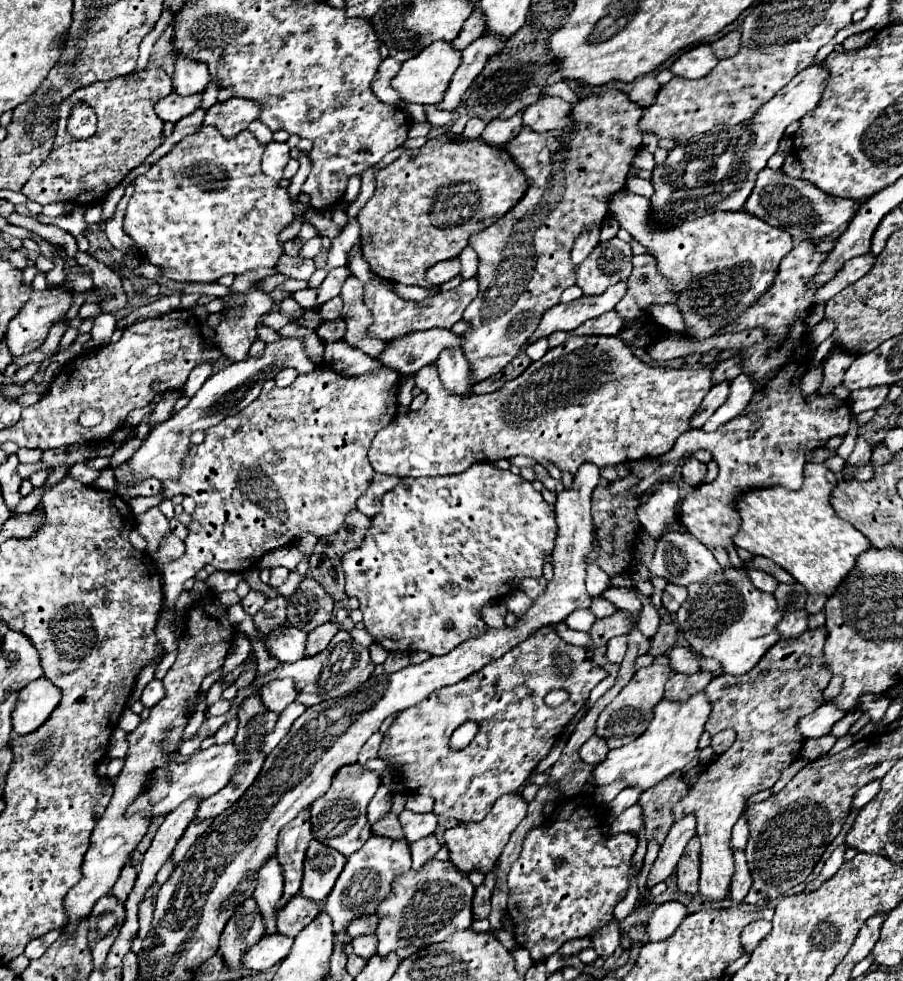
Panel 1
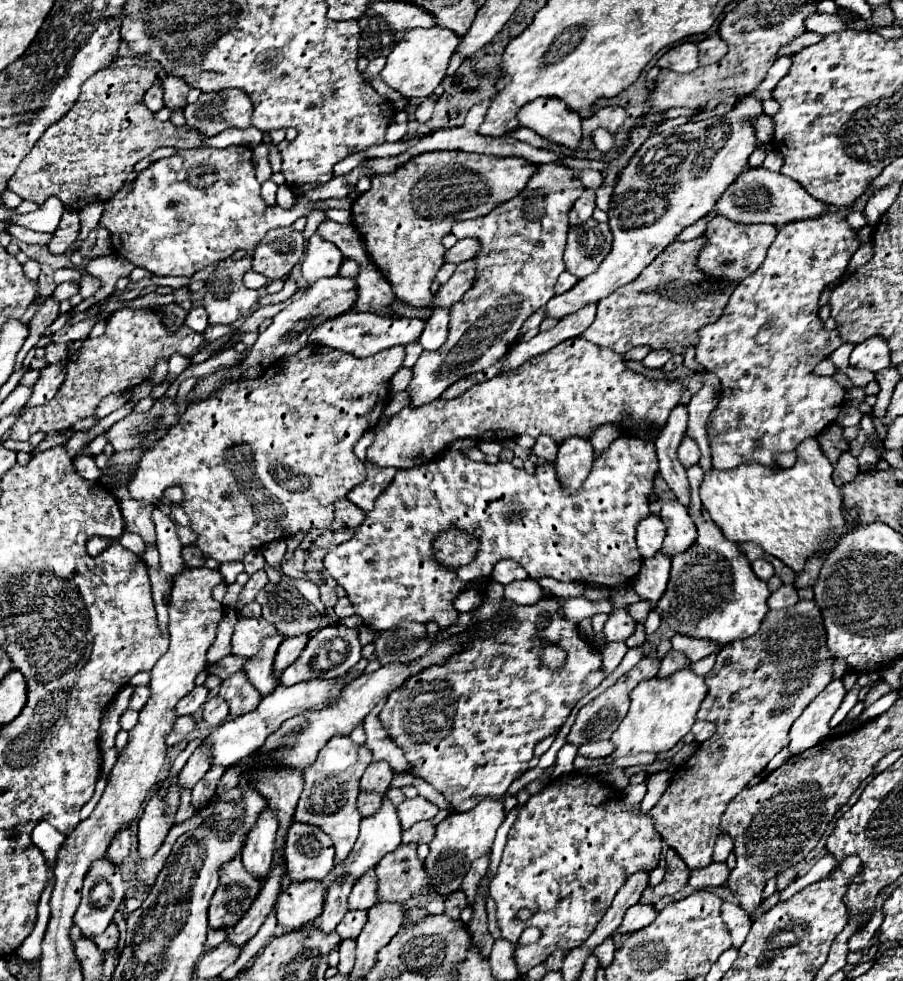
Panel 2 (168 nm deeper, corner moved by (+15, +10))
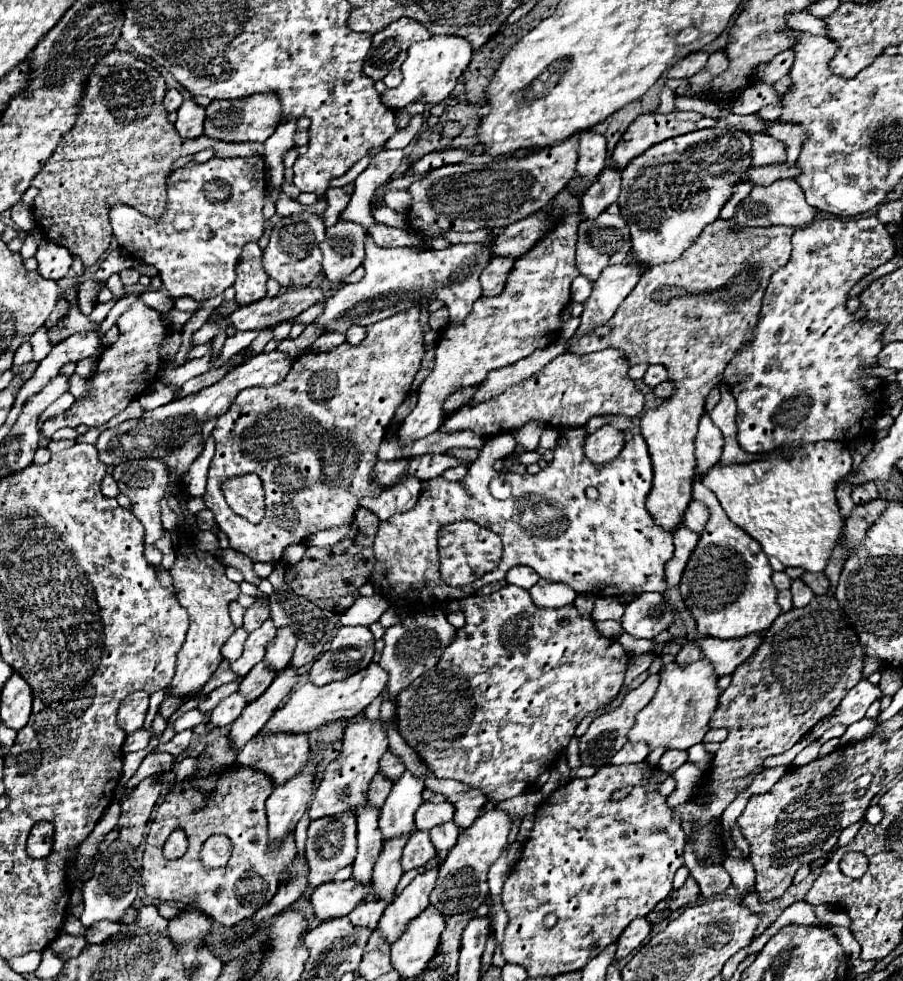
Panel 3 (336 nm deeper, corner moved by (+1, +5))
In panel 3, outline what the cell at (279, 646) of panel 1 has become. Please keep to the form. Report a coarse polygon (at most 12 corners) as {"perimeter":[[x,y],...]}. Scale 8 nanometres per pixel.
{"perimeter":[[267,619],[255,633],[249,633],[243,655],[231,669],[243,677],[255,667],[265,645],[275,637]]}

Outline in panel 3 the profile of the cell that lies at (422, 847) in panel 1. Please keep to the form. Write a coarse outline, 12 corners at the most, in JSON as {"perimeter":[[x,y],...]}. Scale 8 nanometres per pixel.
{"perimeter":[[451,821],[429,831],[437,853],[447,853],[461,829]]}

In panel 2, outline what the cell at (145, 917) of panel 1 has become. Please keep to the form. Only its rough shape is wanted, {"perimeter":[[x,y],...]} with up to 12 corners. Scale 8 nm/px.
{"perimeter":[[155,792],[139,818],[139,856],[155,854],[175,816]]}

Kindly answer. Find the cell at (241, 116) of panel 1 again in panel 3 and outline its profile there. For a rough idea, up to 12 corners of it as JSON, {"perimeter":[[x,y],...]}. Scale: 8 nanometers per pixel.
{"perimeter":[[273,93],[211,101],[205,135],[265,143],[279,125]]}

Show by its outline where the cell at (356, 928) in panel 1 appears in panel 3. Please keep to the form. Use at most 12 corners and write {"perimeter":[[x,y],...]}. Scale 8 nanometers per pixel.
{"perimeter":[[409,837],[383,845],[373,869],[373,897],[391,903]]}

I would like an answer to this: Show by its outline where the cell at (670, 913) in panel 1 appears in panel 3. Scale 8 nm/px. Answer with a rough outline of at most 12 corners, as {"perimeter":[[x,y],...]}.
{"perimeter":[[639,917],[617,939],[617,959],[625,959],[649,937],[651,923]]}

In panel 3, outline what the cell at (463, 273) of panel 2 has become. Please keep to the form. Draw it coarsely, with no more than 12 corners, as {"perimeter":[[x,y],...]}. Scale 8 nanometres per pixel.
{"perimeter":[[495,257],[483,269],[481,281],[485,297],[503,291],[513,259]]}

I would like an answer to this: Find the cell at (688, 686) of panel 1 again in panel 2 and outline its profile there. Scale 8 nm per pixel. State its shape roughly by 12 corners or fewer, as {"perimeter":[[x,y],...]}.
{"perimeter":[[669,650],[661,660],[659,678],[689,666],[683,652]]}

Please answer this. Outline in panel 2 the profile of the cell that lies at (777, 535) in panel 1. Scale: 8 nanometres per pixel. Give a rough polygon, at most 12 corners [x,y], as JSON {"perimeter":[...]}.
{"perimeter":[[815,438],[783,470],[707,470],[703,508],[733,542],[801,572],[845,524]]}

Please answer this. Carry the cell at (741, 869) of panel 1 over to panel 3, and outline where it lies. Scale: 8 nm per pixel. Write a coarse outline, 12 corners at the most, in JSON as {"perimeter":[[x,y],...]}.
{"perimeter":[[691,847],[683,861],[703,897],[725,893],[731,877],[721,865],[699,867]]}

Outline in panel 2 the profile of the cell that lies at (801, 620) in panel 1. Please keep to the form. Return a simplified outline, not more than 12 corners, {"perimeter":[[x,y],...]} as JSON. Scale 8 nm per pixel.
{"perimeter":[[783,584],[769,598],[771,610],[797,604],[797,588]]}

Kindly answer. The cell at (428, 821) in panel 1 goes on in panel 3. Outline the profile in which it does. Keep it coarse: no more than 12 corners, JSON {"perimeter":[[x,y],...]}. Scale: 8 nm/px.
{"perimeter":[[423,803],[415,813],[419,831],[453,821],[453,805]]}

